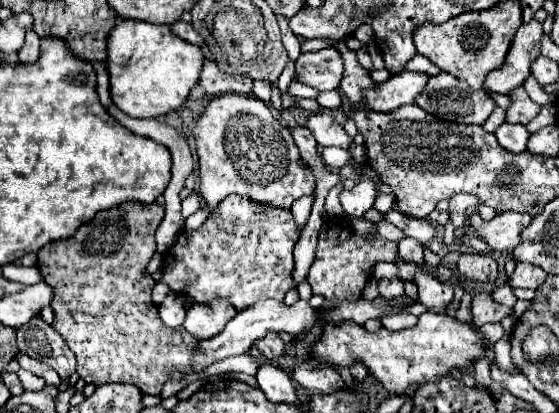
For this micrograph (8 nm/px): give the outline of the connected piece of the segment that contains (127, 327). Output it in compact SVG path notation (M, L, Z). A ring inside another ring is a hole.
M126 202L110 210L102 210L94 216L92 224L82 224L74 236L56 240L38 252L38 270L44 280L54 288L54 330L66 338L68 348L76 354L76 372L82 380L100 384L134 384L144 394L158 396L170 372L192 372L192 360L198 352L198 340L186 330L174 330L164 326L158 318L158 308L154 306L150 294L156 284L146 278L146 266L156 252L154 232L164 218L164 208L160 204L140 204Z

